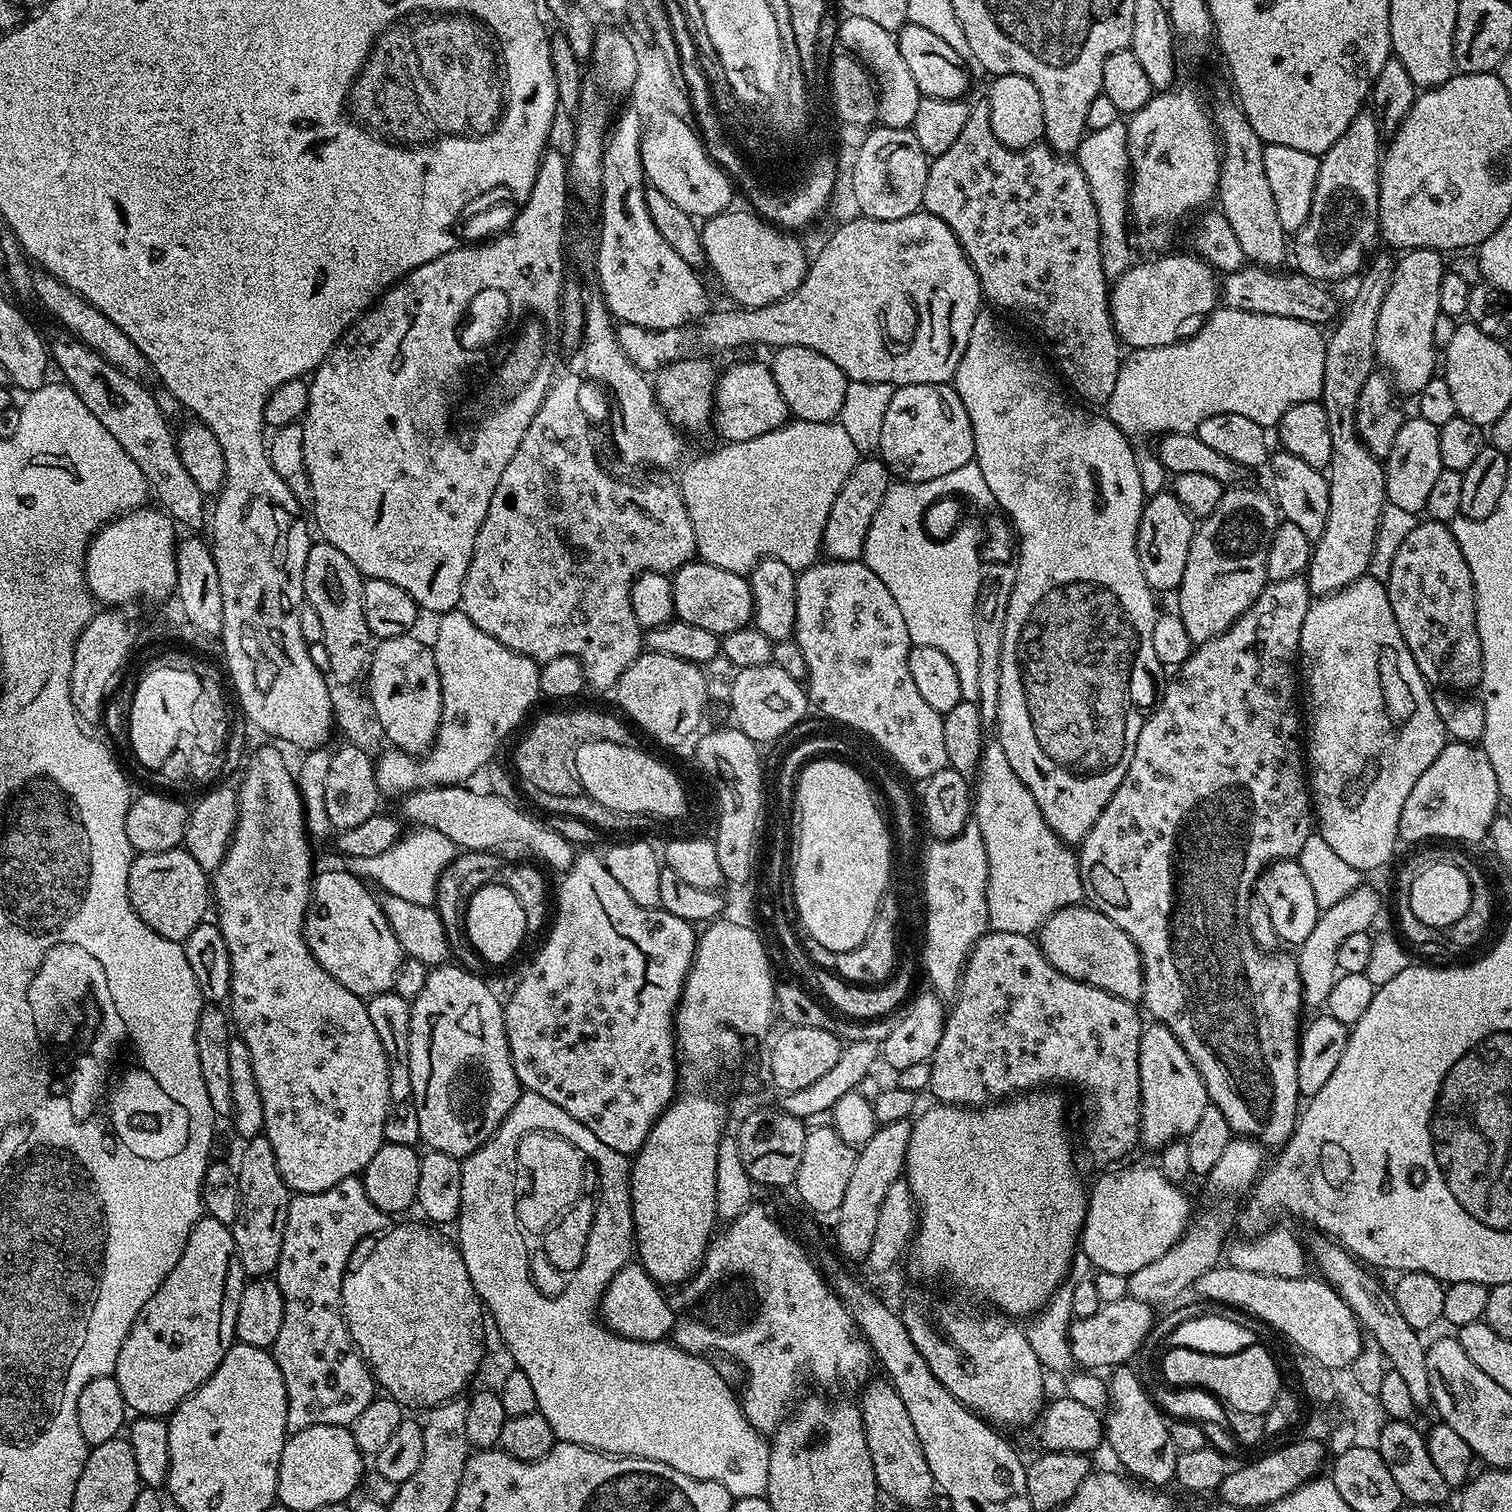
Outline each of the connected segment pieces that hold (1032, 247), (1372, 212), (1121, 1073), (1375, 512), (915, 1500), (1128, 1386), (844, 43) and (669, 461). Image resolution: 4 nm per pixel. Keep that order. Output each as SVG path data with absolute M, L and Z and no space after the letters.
M973 103L966 126L962 126L950 150L928 165L922 208L954 230L978 274L983 299L987 303L989 300L993 309L1005 308L1029 320L1052 347L1051 359L1054 364L1056 359L1055 367L1066 384L1068 379L1067 387L1076 391L1081 401L1089 400L1084 401L1089 405L1107 405L1110 394L1114 394L1114 382L1118 382L1122 343L1112 326L1110 279L1103 272L1099 249L1098 210L1078 160L1056 152L1044 142L1019 150L1007 148L994 138L987 103Z
M1362 110L1354 118L1354 122L1350 122L1350 126L1346 126L1342 138L1338 138L1338 142L1334 142L1334 146L1330 146L1330 150L1326 150L1320 156L1318 182L1314 188L1314 202L1310 206L1310 214L1306 218L1304 225L1294 234L1294 240L1296 240L1296 248L1294 244L1294 256L1296 252L1295 267L1314 281L1329 282L1328 280L1344 280L1347 276L1352 275L1355 277L1365 267L1366 261L1373 255L1374 249L1377 247L1375 244L1378 244L1380 234L1380 162L1382 159L1382 140L1380 144L1380 139L1382 139L1382 133L1376 121L1376 115L1371 110Z
M985 932L982 938L978 938L978 942L970 950L968 961L964 963L964 972L960 975L960 988L956 992L956 998L951 1005L950 1011L947 1013L944 1029L942 1030L942 1042L938 1042L938 1050L934 1050L931 1058L932 1073L930 1074L930 1082L928 1088L937 1097L935 1098L941 1104L959 1104L961 1106L983 1106L993 1102L1003 1101L1005 1098L1015 1097L1017 1094L1027 1093L1029 1090L1040 1090L1043 1084L1073 1084L1076 1088L1084 1088L1084 1092L1088 1095L1088 1100L1092 1103L1092 1112L1096 1117L1092 1120L1092 1133L1088 1136L1088 1152L1096 1160L1101 1160L1104 1166L1111 1165L1113 1162L1120 1162L1124 1155L1131 1150L1132 1147L1137 1147L1140 1138L1140 1079L1138 1078L1138 1054L1140 1053L1140 1034L1142 1031L1142 1023L1140 1024L1141 1009L1137 1007L1131 1000L1123 1000L1114 994L1110 994L1106 990L1098 990L1098 986L1090 986L1086 982L1078 982L1074 978L1070 978L1066 974L1062 974L1056 967L1044 957L1044 952L1041 950L1039 943L1031 935L1023 936L1022 934L1006 934L1005 932Z
M1391 251L1379 252L1371 257L1370 263L1363 269L1359 277L1360 285L1356 288L1356 297L1349 302L1344 317L1342 312L1335 321L1336 329L1332 336L1330 332L1324 346L1326 370L1322 374L1320 400L1326 410L1326 418L1330 418L1332 463L1327 473L1330 510L1326 526L1319 540L1315 541L1312 561L1306 569L1308 588L1316 598L1342 590L1367 573L1371 554L1374 553L1380 516L1386 503L1383 463L1365 446L1356 428L1358 396L1362 394L1362 386L1366 386L1366 378L1370 378L1378 364L1378 310L1382 310L1382 298L1386 298L1386 290L1390 290L1397 262L1397 257Z
M871 1379L859 1393L858 1407L863 1419L863 1432L866 1434L867 1449L870 1450L871 1462L874 1463L877 1487L892 1496L902 1505L914 1510L929 1506L936 1487L930 1474L925 1455L922 1454L921 1442L910 1421L905 1403L887 1379Z
M1128 1366L1117 1367L1111 1373L1111 1375L1113 1374L1112 1380L1109 1379L1107 1381L1110 1403L1106 1409L1106 1415L1103 1417L1107 1447L1112 1447L1112 1452L1116 1455L1117 1462L1121 1464L1119 1467L1129 1477L1135 1478L1148 1486L1164 1486L1160 1484L1168 1483L1171 1485L1176 1478L1176 1463L1180 1452L1170 1438L1169 1421L1162 1415L1155 1399L1149 1393L1148 1396L1144 1393L1144 1388L1140 1385L1139 1378L1130 1369L1131 1367Z
M845 15L840 24L840 45L845 52L852 53L874 77L878 89L876 111L878 120L886 128L907 128L918 114L918 102L922 99L918 85L915 84L910 70L902 59L902 50L898 50L896 36L882 26L869 22L867 18Z
M599 294L589 295L584 302L583 344L583 375L605 384L612 391L617 416L612 424L612 440L617 450L624 455L625 462L645 464L648 468L674 467L684 452L681 429L670 423L668 415L660 409L653 381L638 366L634 366L634 362L630 362L623 344L618 340L613 314Z

